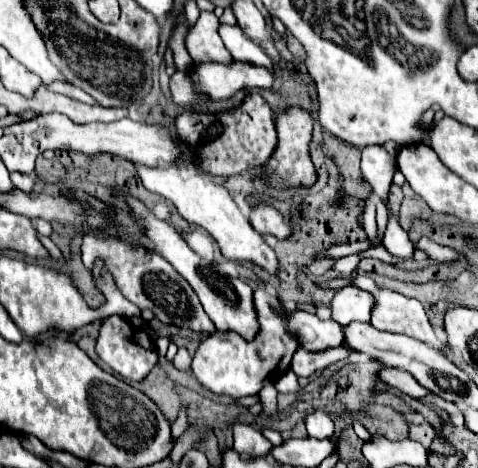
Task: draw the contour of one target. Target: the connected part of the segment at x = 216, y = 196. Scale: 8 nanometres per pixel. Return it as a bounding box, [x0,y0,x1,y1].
[135,164,279,276]

